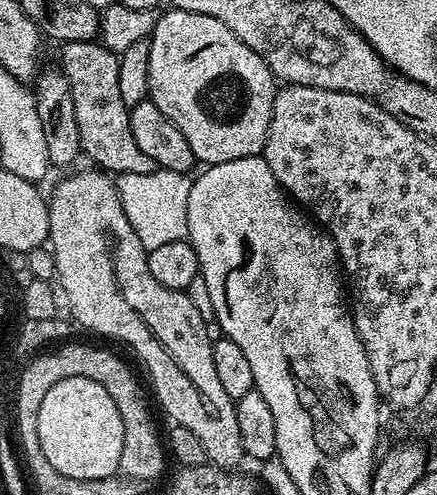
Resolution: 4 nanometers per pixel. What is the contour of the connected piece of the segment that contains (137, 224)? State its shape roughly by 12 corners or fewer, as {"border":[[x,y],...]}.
{"border":[[118,174],[146,251],[188,239],[186,175]]}

